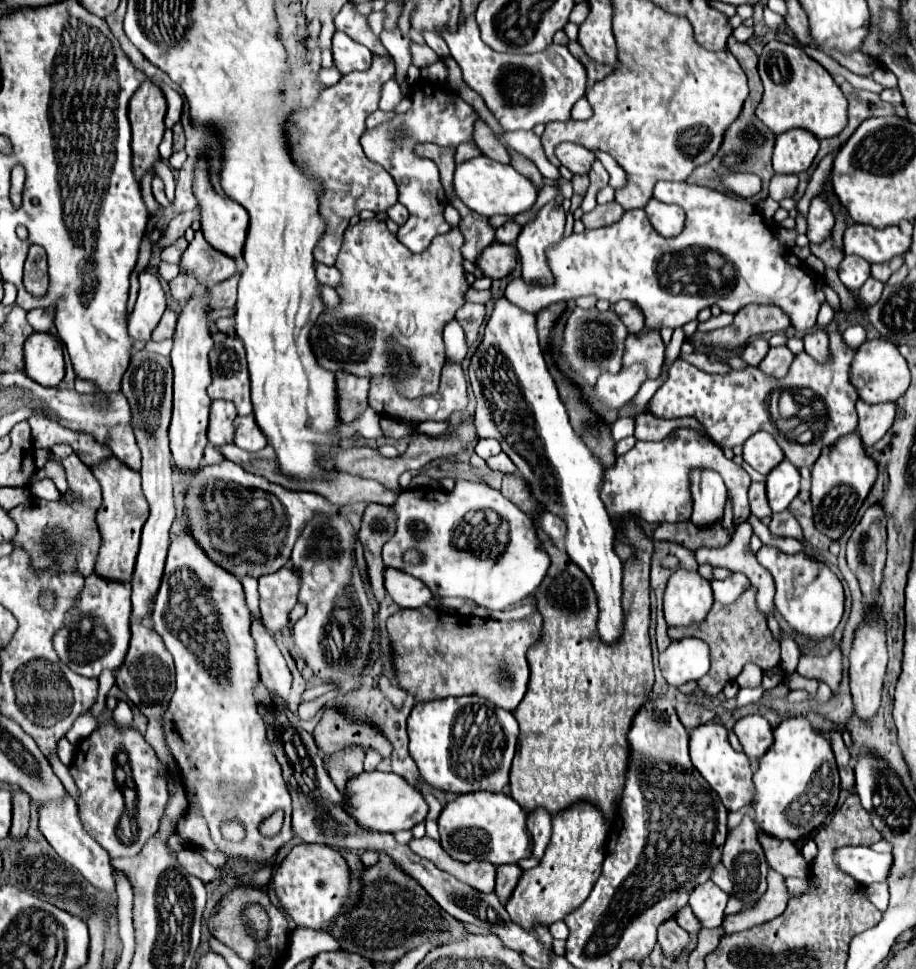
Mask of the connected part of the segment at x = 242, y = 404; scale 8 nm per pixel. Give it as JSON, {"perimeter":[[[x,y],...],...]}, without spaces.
{"perimeter":[[[227,337],[227,341],[215,343],[209,361],[213,373],[213,381],[207,387],[209,397],[235,403],[237,415],[253,413],[243,343],[237,337]]]}

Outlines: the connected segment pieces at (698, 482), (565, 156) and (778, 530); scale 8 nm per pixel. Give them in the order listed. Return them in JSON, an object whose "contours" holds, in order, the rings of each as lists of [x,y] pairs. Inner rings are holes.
{"contours":[[[[695,467],[691,469],[691,497],[693,497],[693,515],[691,521],[697,525],[711,525],[721,519],[727,487],[721,475],[713,469]]],[[[573,143],[557,145],[555,153],[557,153],[557,159],[561,161],[561,165],[565,165],[571,173],[579,173],[579,175],[589,173],[591,165],[595,161],[595,155],[589,149],[581,147],[581,145],[573,145]]],[[[783,511],[783,513],[773,513],[773,519],[771,519],[771,535],[773,537],[793,537],[797,541],[805,541],[803,539],[803,529],[801,525],[797,523],[797,519],[791,515],[791,511]]]]}

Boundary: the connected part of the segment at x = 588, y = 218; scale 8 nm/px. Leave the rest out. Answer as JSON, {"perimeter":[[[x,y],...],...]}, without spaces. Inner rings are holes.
{"perimeter":[[[607,203],[607,205],[597,205],[593,211],[583,213],[583,223],[587,229],[597,229],[597,227],[607,227],[615,221],[619,221],[623,215],[623,207],[619,203]]]}

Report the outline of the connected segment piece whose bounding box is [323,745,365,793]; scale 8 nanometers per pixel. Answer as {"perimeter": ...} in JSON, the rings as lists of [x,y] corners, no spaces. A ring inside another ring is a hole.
{"perimeter":[[[349,745],[333,755],[323,757],[327,773],[341,793],[345,793],[345,785],[351,777],[363,773],[363,759],[365,759],[365,749],[359,745]]]}

